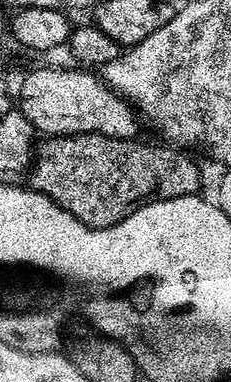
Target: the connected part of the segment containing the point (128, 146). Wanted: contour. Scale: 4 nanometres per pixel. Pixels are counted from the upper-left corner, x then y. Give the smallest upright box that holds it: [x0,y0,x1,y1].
[28,133,202,229]

